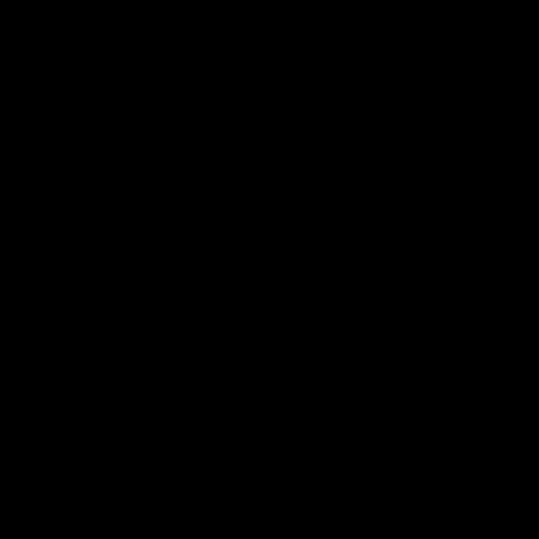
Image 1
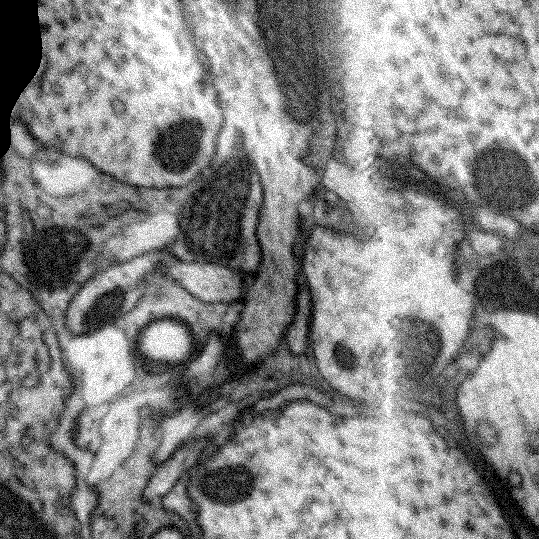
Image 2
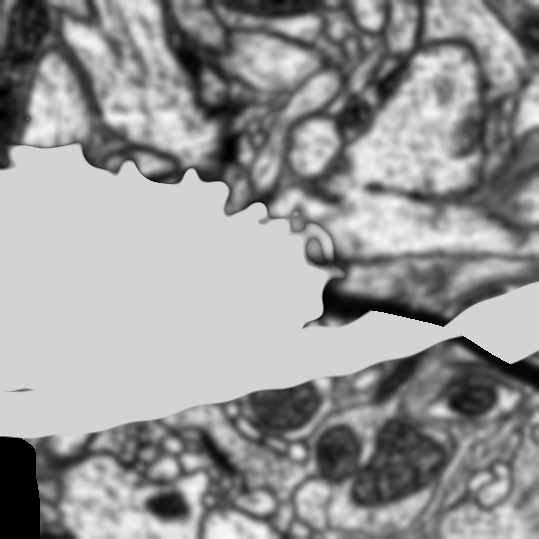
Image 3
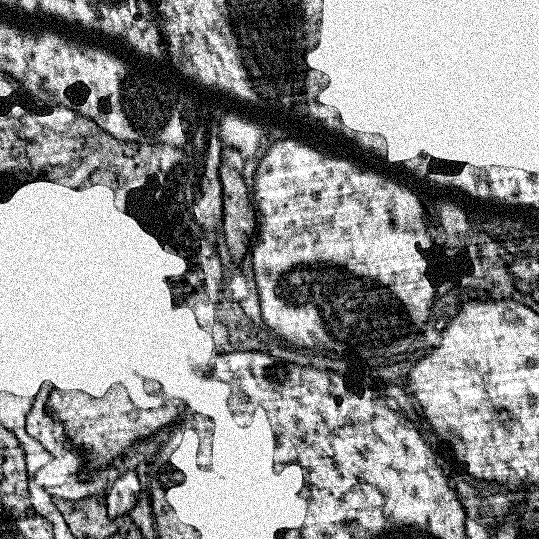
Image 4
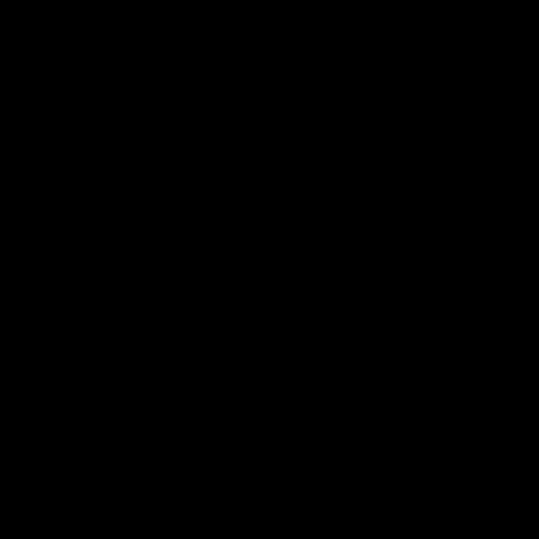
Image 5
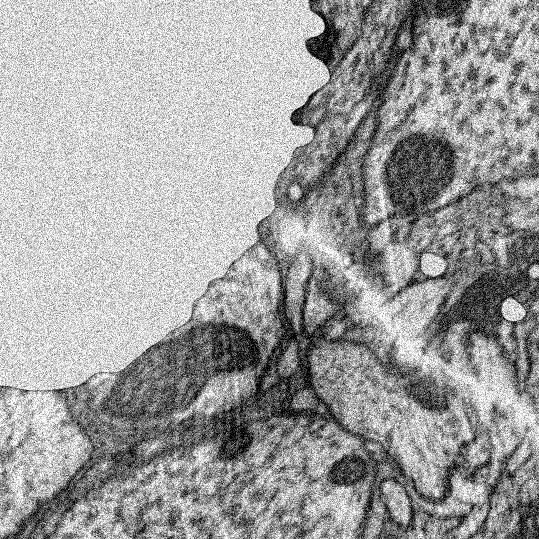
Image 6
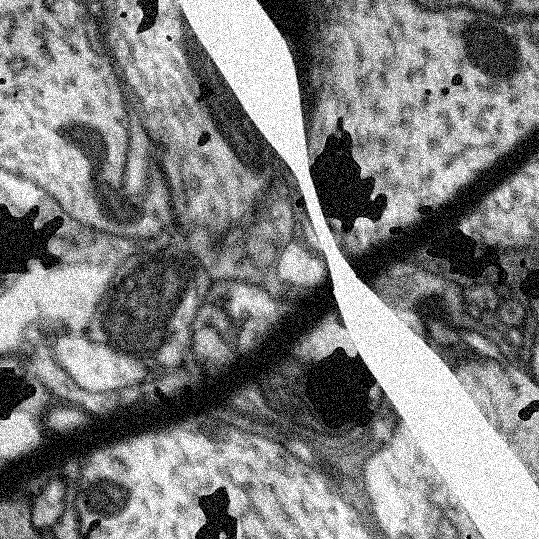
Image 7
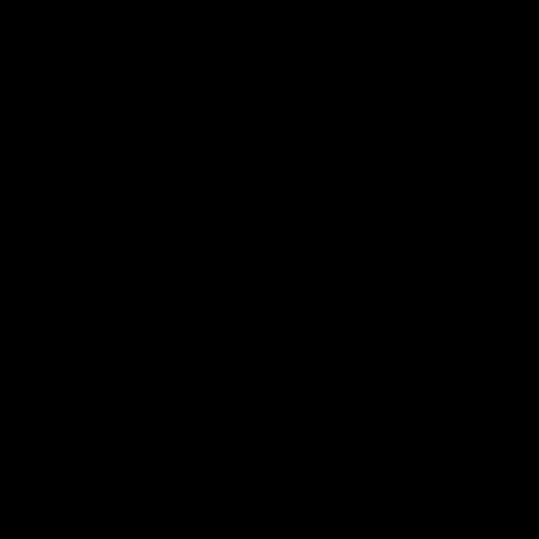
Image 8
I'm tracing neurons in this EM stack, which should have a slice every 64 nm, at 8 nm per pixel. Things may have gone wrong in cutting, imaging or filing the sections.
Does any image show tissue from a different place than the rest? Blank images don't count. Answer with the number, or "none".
3

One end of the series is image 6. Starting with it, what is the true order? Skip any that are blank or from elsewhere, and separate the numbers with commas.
6, 4, 7, 2

